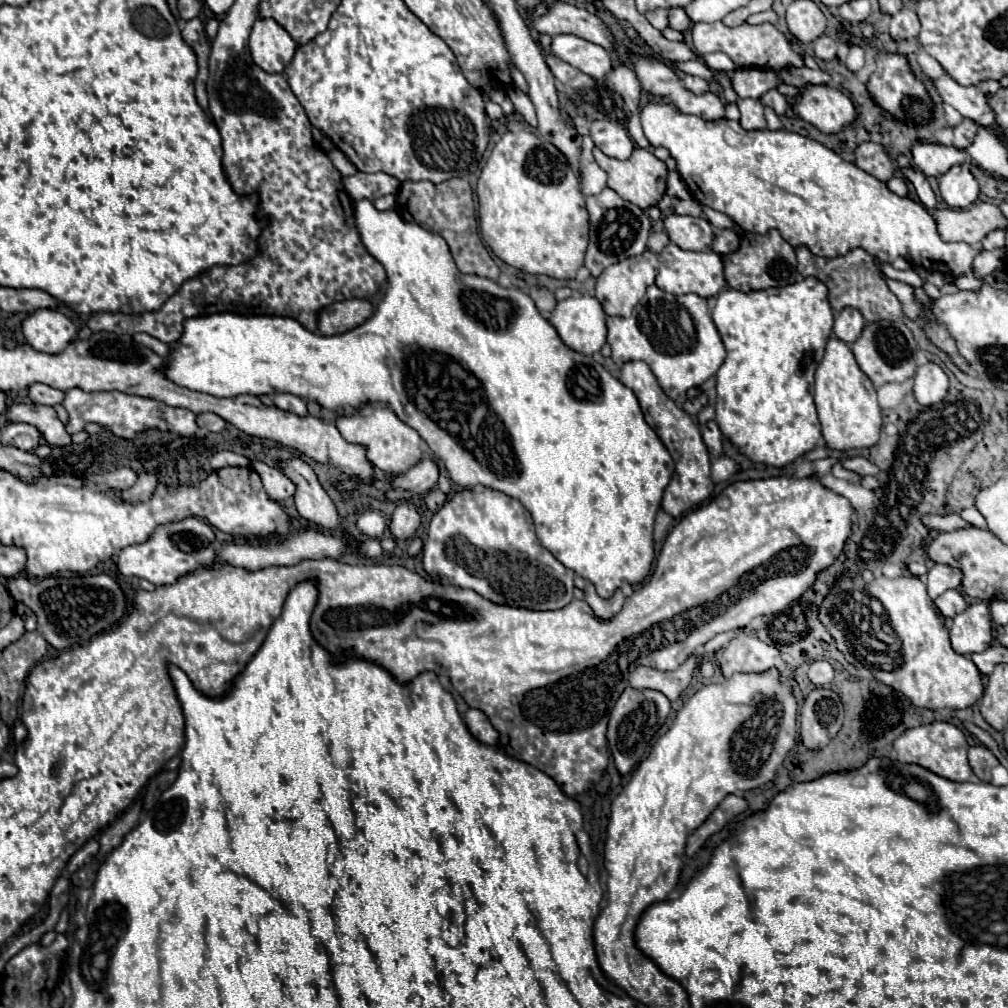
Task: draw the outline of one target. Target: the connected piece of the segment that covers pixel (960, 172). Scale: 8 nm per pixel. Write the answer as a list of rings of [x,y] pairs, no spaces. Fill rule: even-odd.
[[[956,165],[944,175],[940,175],[938,183],[940,183],[940,195],[948,207],[958,207],[958,209],[970,207],[980,193],[974,175],[970,173],[968,167],[962,165]]]

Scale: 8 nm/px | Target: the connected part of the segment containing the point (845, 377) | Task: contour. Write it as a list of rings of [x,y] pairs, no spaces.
[[[838,337],[828,339],[824,359],[816,369],[814,403],[818,409],[822,435],[830,449],[848,451],[872,447],[878,443],[882,427],[882,409],[876,399],[876,389],[866,377],[866,373],[858,367],[852,349]]]

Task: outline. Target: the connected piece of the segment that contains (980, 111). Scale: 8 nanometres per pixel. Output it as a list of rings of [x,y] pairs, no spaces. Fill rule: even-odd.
[[[952,77],[934,79],[934,85],[936,85],[936,91],[942,97],[942,101],[952,105],[956,111],[960,111],[962,117],[974,119],[976,123],[980,123],[982,127],[986,127],[990,131],[996,127],[994,113],[988,107],[986,93],[982,89],[962,87]]]

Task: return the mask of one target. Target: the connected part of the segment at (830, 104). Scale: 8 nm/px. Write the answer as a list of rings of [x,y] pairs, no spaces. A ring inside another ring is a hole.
[[[824,85],[804,87],[802,97],[798,97],[794,103],[794,111],[798,113],[798,117],[828,135],[838,133],[858,119],[850,97],[836,87]]]

